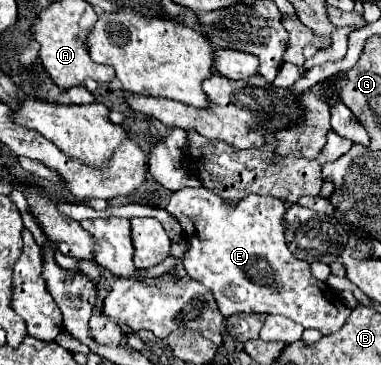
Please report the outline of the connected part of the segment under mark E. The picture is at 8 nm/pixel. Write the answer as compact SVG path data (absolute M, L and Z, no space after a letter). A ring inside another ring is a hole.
M182 188L178 192L172 192L166 210L182 224L182 230L190 244L190 250L182 258L182 264L188 276L204 284L206 288L210 288L220 312L226 318L240 312L280 314L280 316L292 318L304 328L318 328L322 334L332 334L340 330L346 318L350 316L352 308L346 308L346 306L338 308L336 302L332 300L332 294L326 290L328 286L312 276L310 264L304 260L298 260L288 250L288 244L284 238L286 204L282 200L274 196L250 194L234 204L208 188Z

